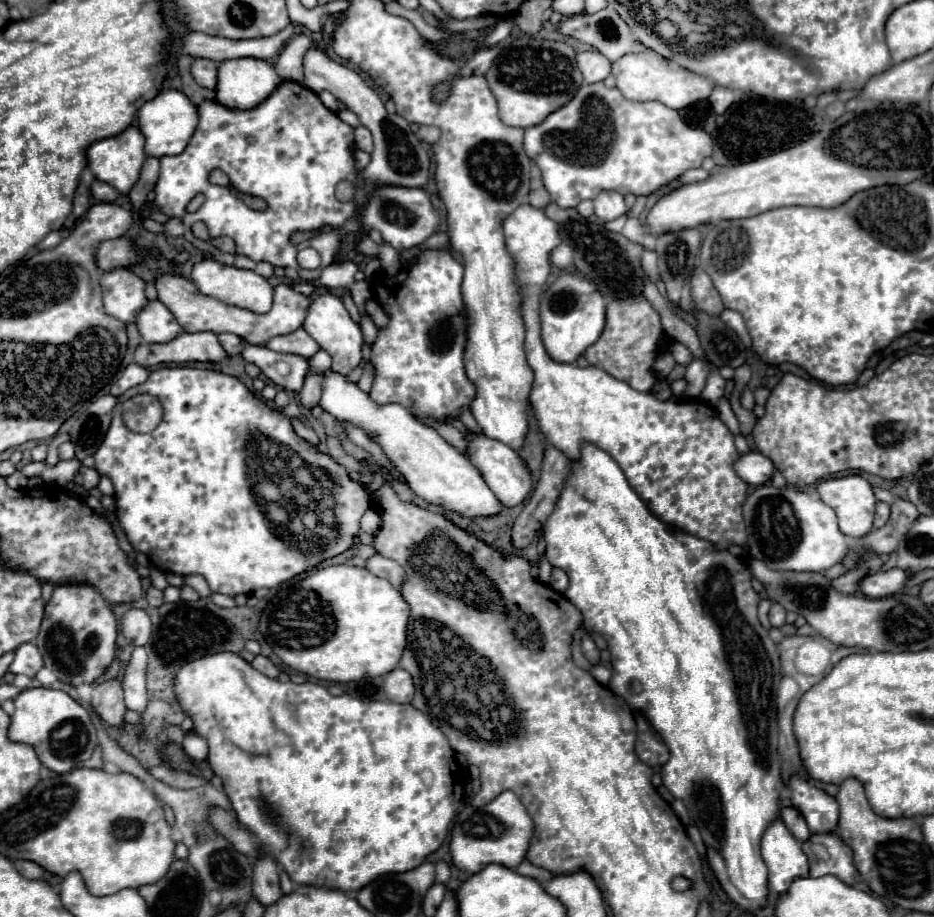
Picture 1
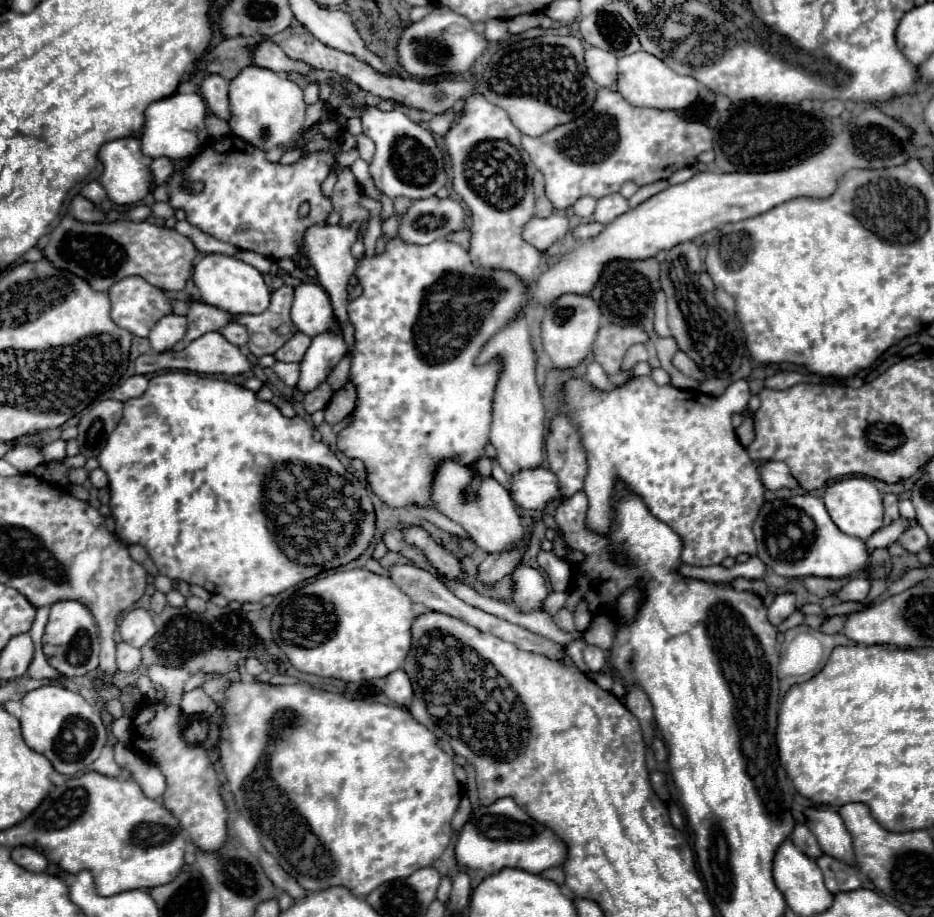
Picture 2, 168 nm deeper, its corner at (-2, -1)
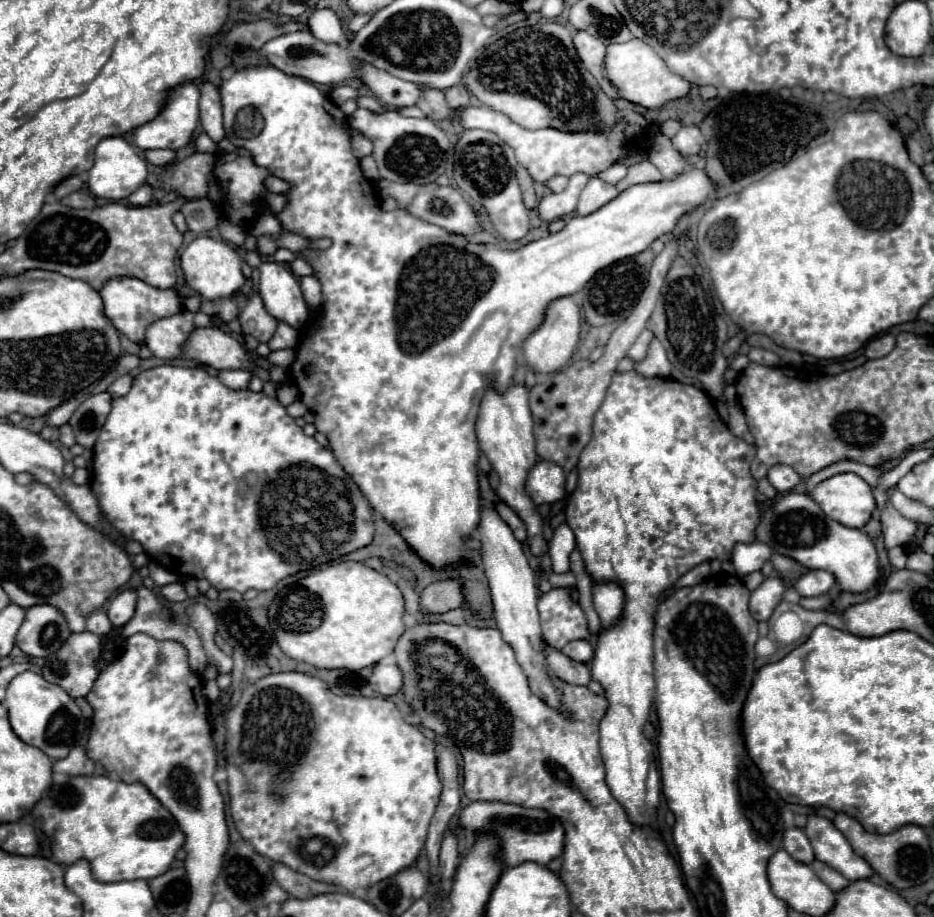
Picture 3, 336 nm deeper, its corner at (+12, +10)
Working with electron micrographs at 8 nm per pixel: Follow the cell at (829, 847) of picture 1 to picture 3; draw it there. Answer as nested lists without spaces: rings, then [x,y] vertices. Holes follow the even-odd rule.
[[[814,861],[814,863],[810,863],[810,867],[818,875],[818,879],[822,879],[832,891],[842,891],[850,883],[842,873],[838,873],[836,869],[832,869],[830,865],[826,865],[822,861]]]

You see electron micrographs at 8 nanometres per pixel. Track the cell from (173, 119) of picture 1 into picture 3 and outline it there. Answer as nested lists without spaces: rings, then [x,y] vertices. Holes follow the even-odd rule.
[[[186,81],[182,85],[176,85],[166,91],[166,103],[160,109],[158,117],[136,127],[134,129],[134,143],[146,151],[146,149],[180,149],[190,139],[198,125],[198,87],[192,81]]]

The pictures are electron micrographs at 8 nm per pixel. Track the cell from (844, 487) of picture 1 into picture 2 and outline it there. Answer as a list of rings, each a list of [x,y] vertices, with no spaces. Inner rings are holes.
[[[844,478],[840,482],[834,482],[832,486],[826,488],[824,494],[824,504],[834,520],[834,524],[848,536],[856,536],[860,540],[870,538],[876,530],[884,526],[884,508],[882,508],[882,494],[878,488],[872,484],[868,478]]]

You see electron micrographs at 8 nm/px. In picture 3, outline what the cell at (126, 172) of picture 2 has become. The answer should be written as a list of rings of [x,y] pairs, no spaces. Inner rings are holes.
[[[106,137],[96,145],[94,165],[88,171],[88,189],[94,197],[120,201],[132,195],[146,181],[146,159],[136,155],[134,147],[124,137]]]

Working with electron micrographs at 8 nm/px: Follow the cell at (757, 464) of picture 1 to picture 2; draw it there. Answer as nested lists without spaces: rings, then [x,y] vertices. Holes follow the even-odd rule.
[[[768,462],[760,468],[760,476],[762,476],[762,484],[768,490],[780,490],[780,488],[798,488],[798,482],[794,480],[794,476],[790,474],[788,466],[784,462]]]

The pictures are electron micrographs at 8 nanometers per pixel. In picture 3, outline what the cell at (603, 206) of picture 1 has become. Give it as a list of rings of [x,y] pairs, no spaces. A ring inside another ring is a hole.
[[[592,177],[580,195],[576,211],[578,211],[578,215],[590,215],[596,209],[600,209],[602,205],[606,205],[610,199],[614,199],[616,195],[618,195],[618,189],[614,185],[608,185],[602,179]]]

